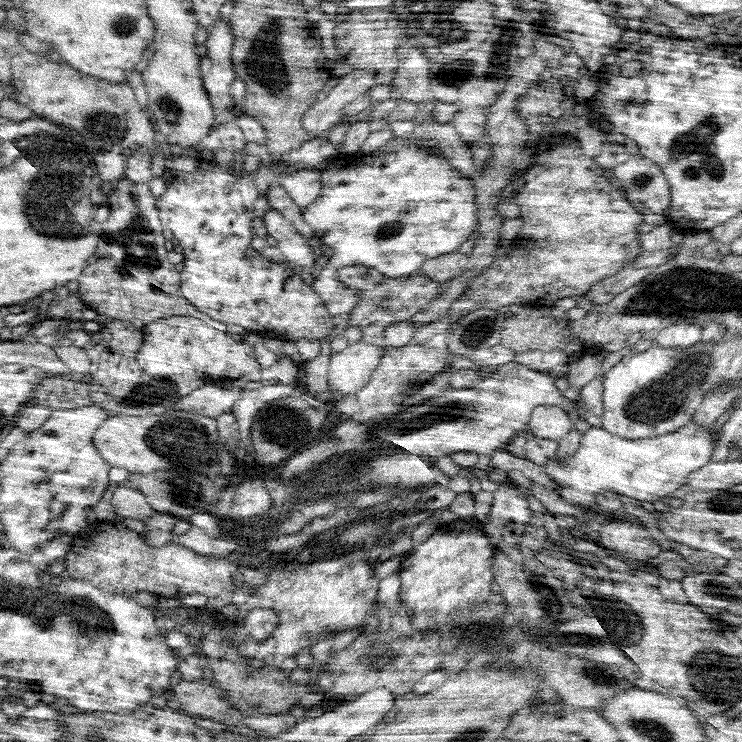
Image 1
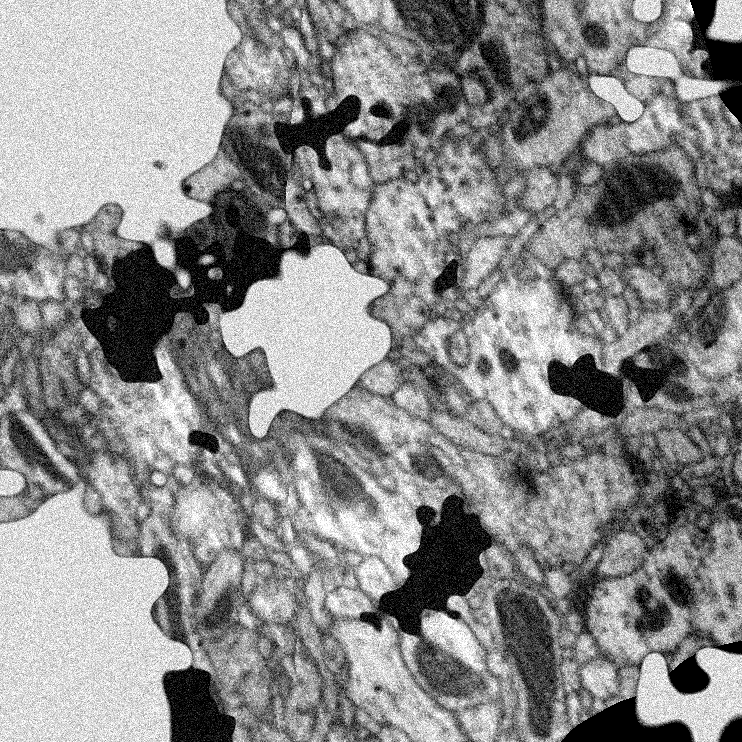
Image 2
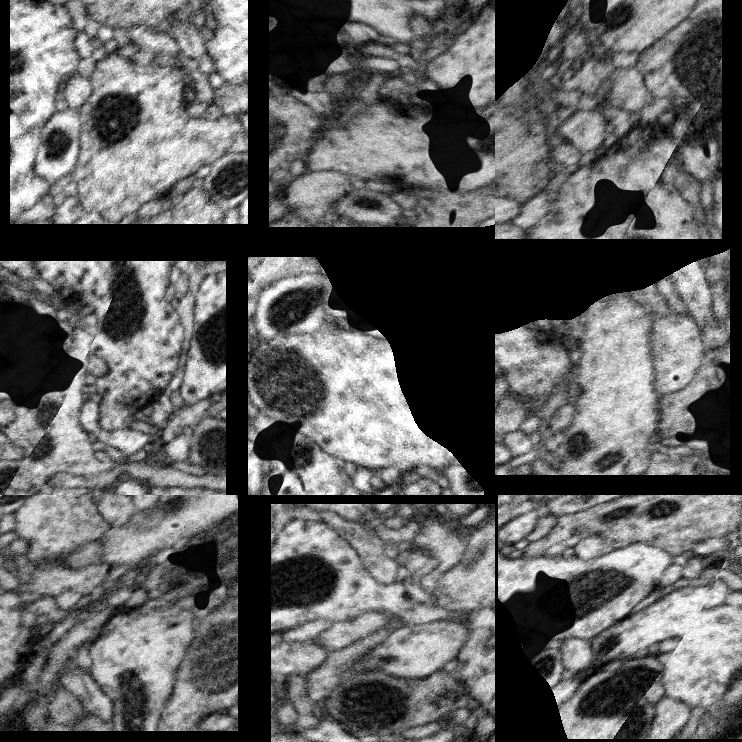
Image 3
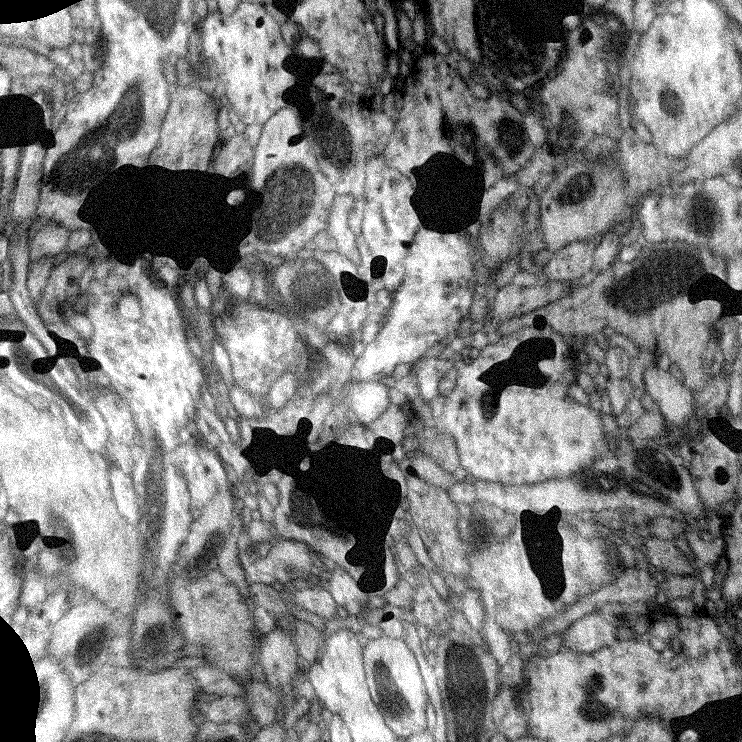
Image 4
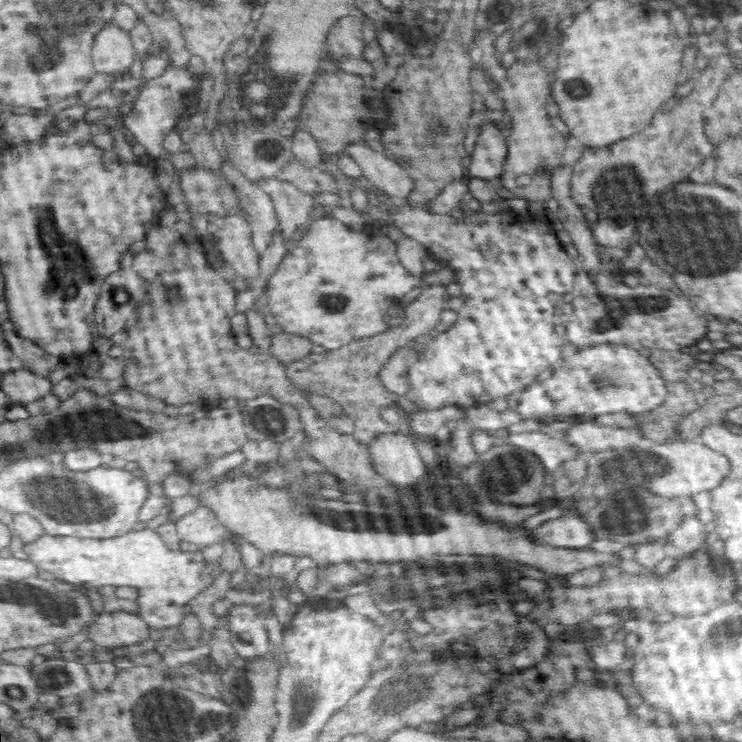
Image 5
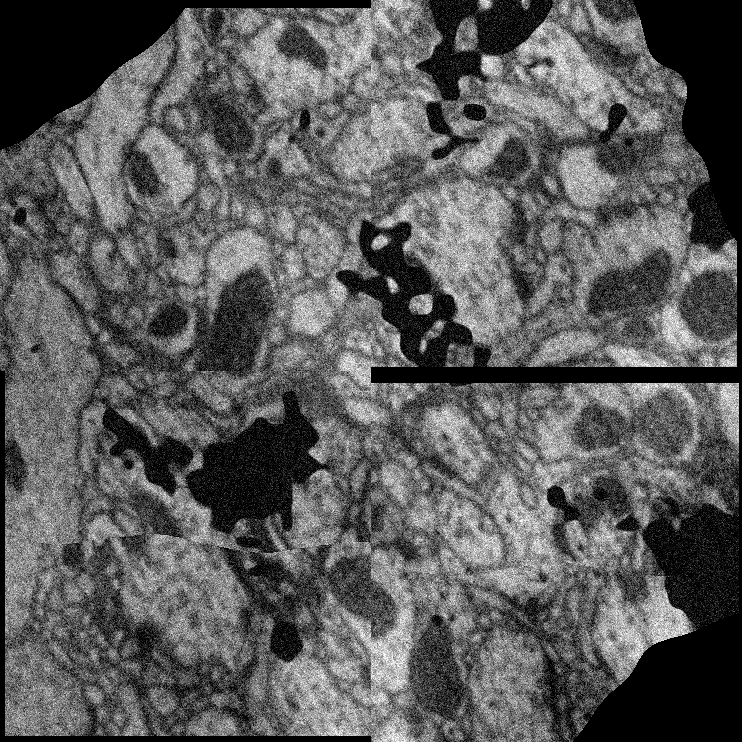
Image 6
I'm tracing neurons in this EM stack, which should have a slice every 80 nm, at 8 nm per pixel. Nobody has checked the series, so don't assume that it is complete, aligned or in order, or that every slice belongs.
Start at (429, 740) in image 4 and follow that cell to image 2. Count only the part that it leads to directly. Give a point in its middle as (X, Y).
(480, 725)

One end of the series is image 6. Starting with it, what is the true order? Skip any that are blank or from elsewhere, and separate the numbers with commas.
6, 4, 2, 1, 5, 3

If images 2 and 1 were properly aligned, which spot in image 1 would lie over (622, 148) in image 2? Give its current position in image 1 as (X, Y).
(225, 54)

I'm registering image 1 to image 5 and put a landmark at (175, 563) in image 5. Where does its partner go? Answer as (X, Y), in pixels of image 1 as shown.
(567, 463)

